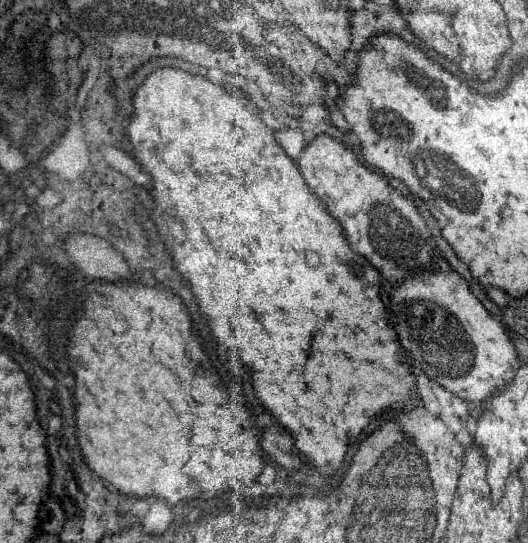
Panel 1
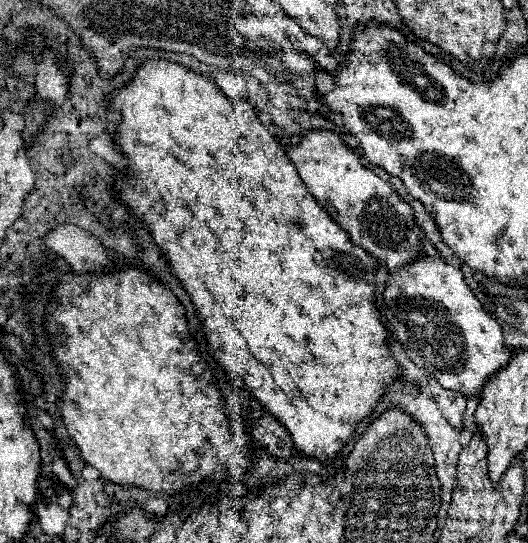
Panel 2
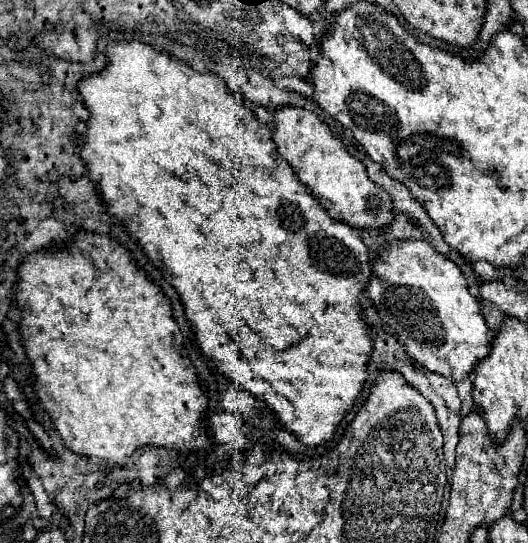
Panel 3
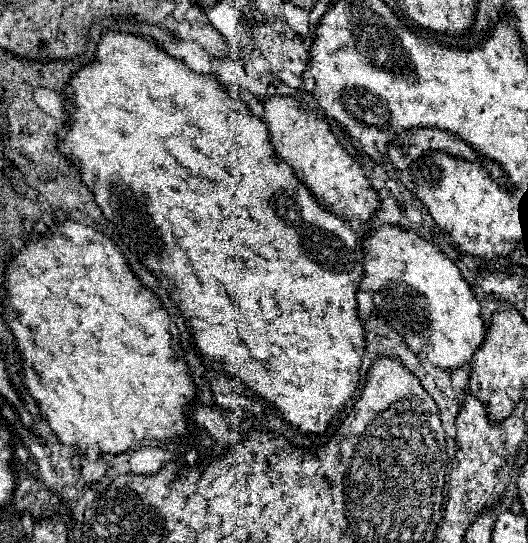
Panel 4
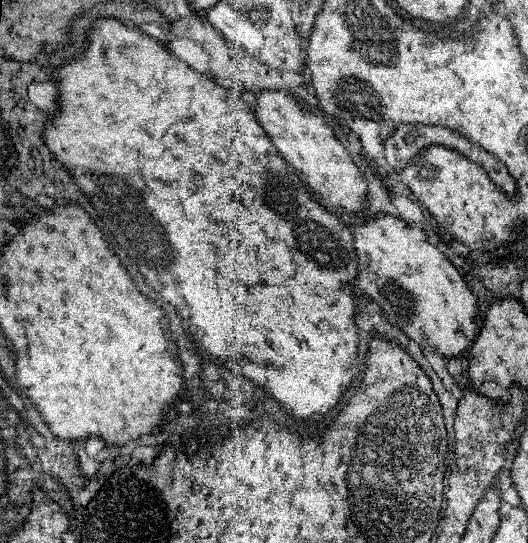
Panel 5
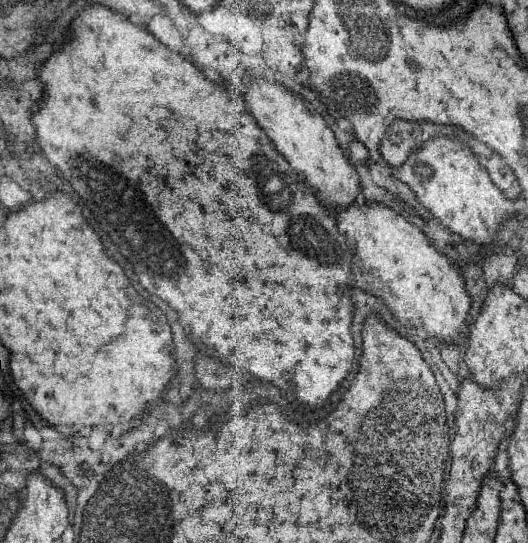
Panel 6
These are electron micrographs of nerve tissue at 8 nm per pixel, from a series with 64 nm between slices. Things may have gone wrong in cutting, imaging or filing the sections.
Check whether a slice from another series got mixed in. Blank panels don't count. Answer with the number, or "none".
none

